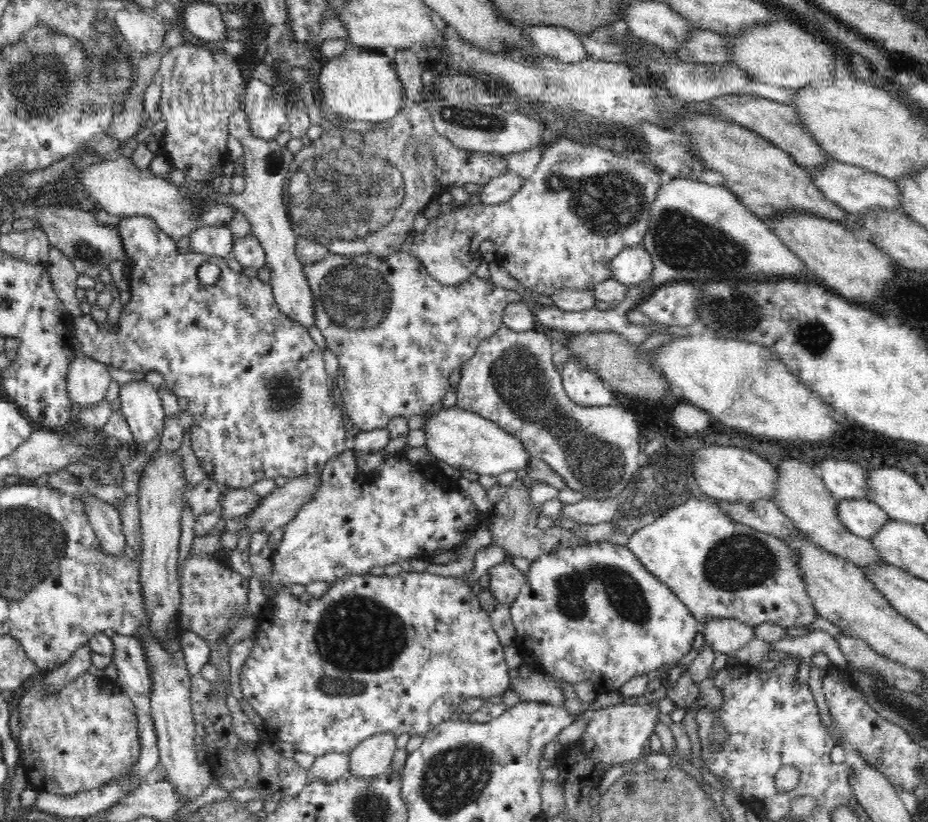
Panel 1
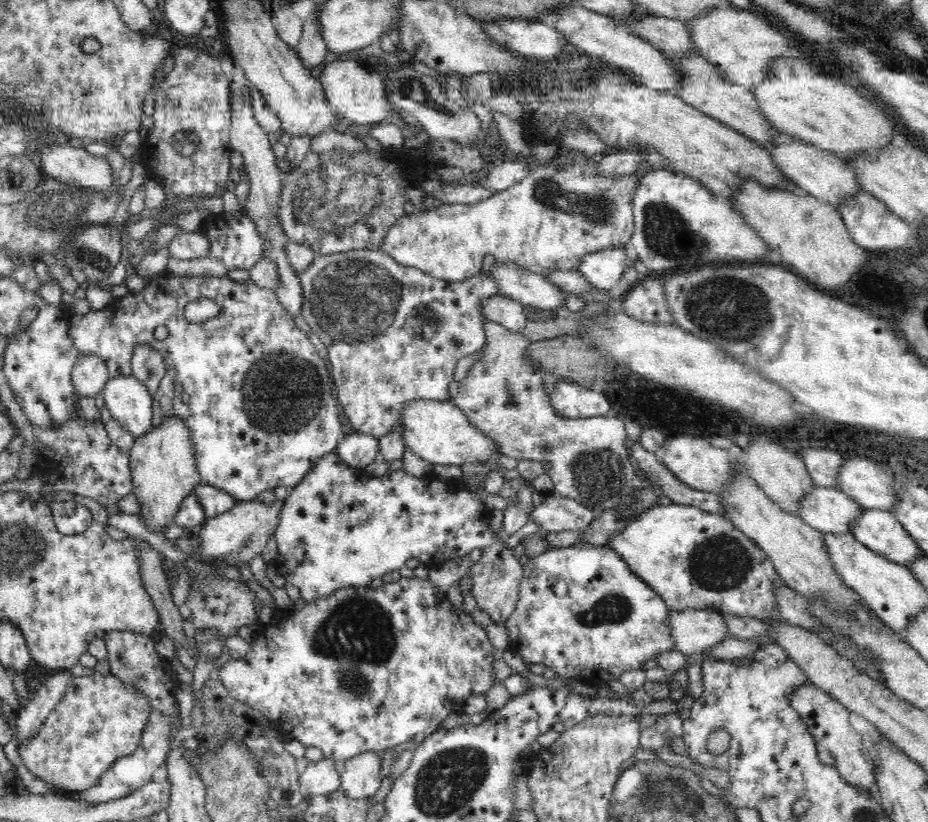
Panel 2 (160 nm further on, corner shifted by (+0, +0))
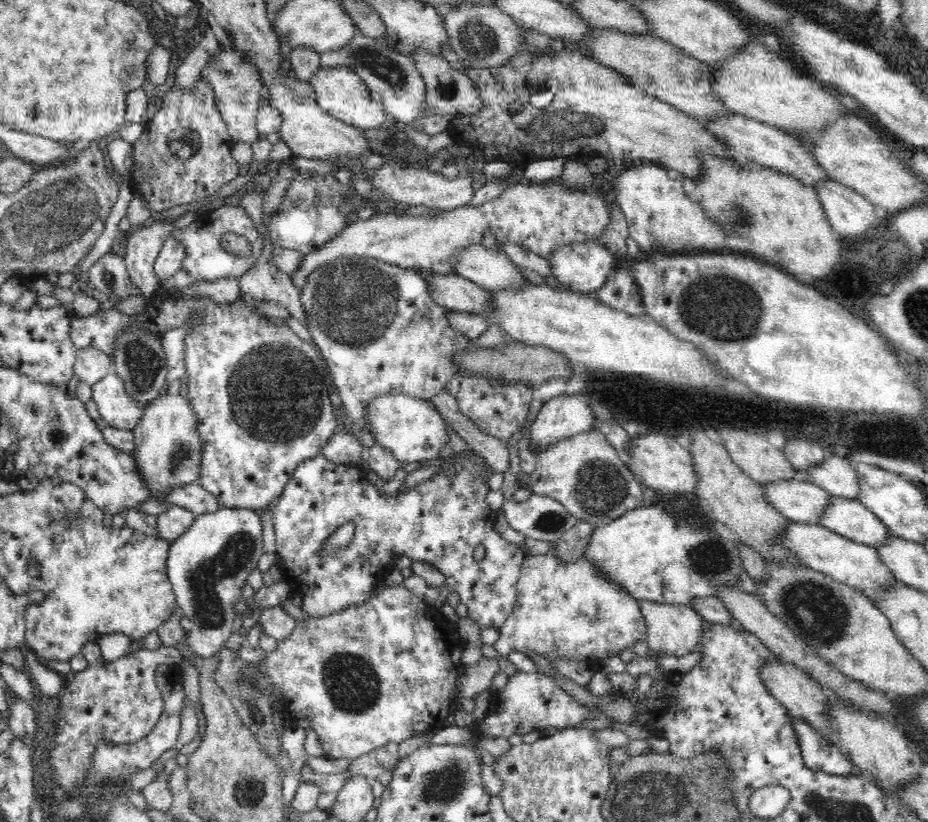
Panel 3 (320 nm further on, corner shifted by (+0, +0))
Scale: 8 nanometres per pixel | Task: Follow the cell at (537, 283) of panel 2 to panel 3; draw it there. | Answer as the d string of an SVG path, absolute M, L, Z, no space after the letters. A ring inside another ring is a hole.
M480 243L460 248L453 268L455 275L488 291L518 289L525 282L517 265L500 253L498 246L488 248Z

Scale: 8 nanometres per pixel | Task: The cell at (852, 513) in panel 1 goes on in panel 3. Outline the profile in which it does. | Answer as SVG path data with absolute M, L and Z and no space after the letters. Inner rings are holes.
M795 479L758 482L762 495L780 515L789 520L818 525L820 514L824 512L832 495L816 484Z

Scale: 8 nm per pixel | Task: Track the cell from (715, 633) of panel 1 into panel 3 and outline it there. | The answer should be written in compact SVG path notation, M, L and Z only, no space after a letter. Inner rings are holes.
M638 600L640 613L646 621L647 646L660 654L670 656L684 656L696 648L702 636L703 618L686 604L660 604L653 600Z

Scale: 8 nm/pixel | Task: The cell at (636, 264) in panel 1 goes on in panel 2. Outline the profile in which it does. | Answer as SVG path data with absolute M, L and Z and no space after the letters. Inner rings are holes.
M630 247L604 248L604 250L585 255L576 270L594 288L602 291L620 281L624 268L636 259Z

